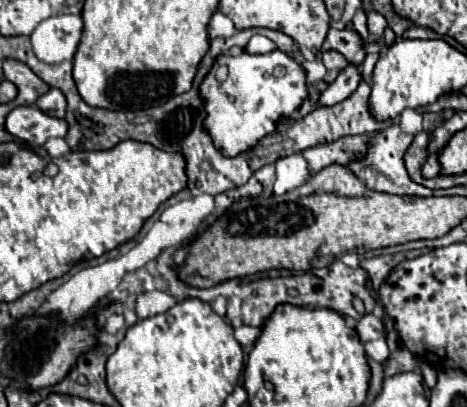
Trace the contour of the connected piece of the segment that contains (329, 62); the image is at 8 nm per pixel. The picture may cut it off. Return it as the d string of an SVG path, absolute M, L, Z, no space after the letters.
M337 50L323 52L323 54L321 54L321 60L323 60L325 68L327 68L327 76L325 76L325 82L327 82L327 84L331 84L331 82L337 78L337 74L349 64Z

